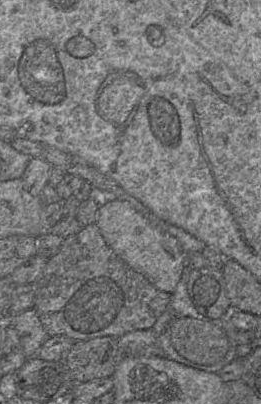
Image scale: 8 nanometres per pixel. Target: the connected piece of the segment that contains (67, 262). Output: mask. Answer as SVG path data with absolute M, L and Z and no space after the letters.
M94 223L64 238L59 251L47 260L41 278L35 283L33 309L48 337L64 335L74 341L104 336L119 338L128 332L150 329L167 308L171 295L160 291L142 274L130 268L108 246Z

